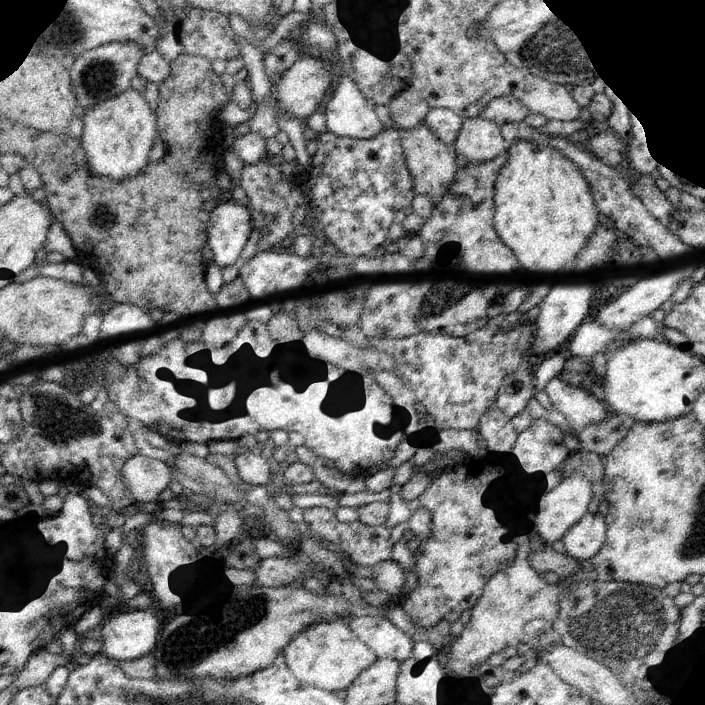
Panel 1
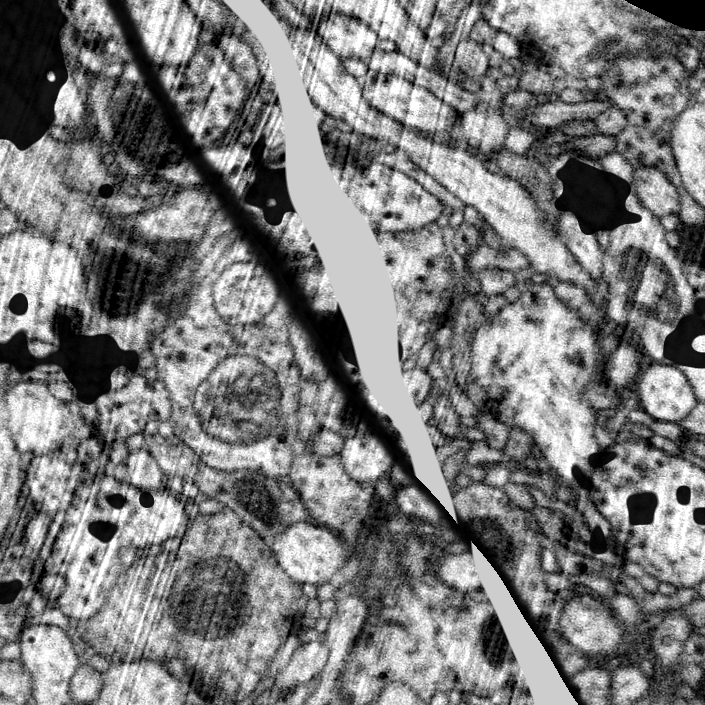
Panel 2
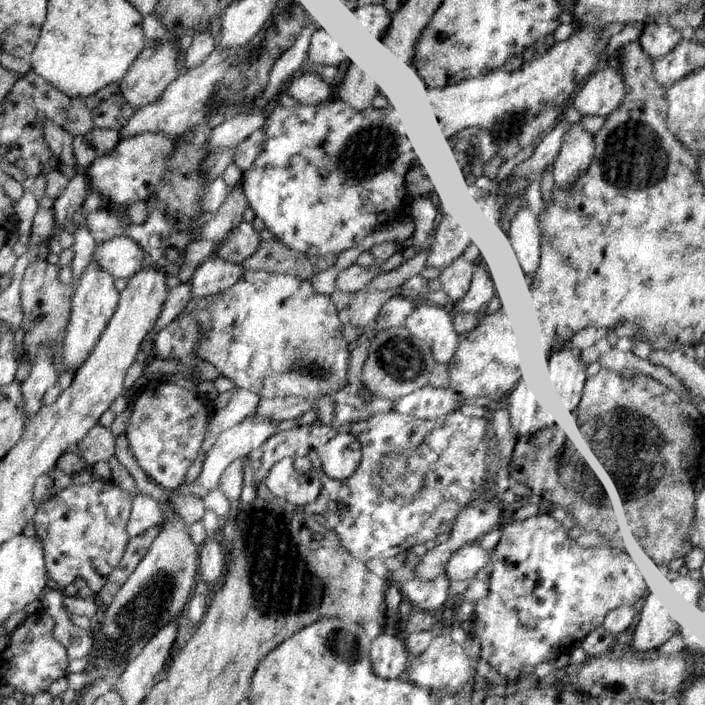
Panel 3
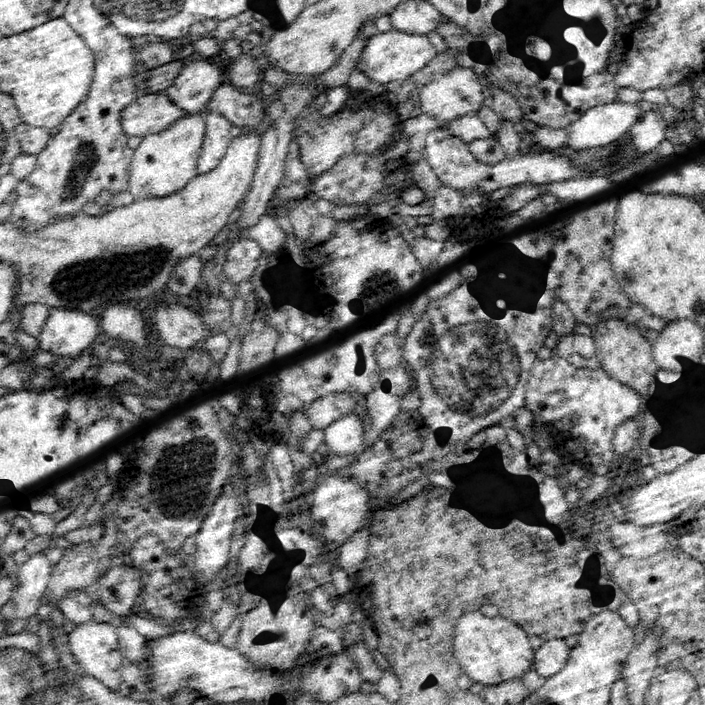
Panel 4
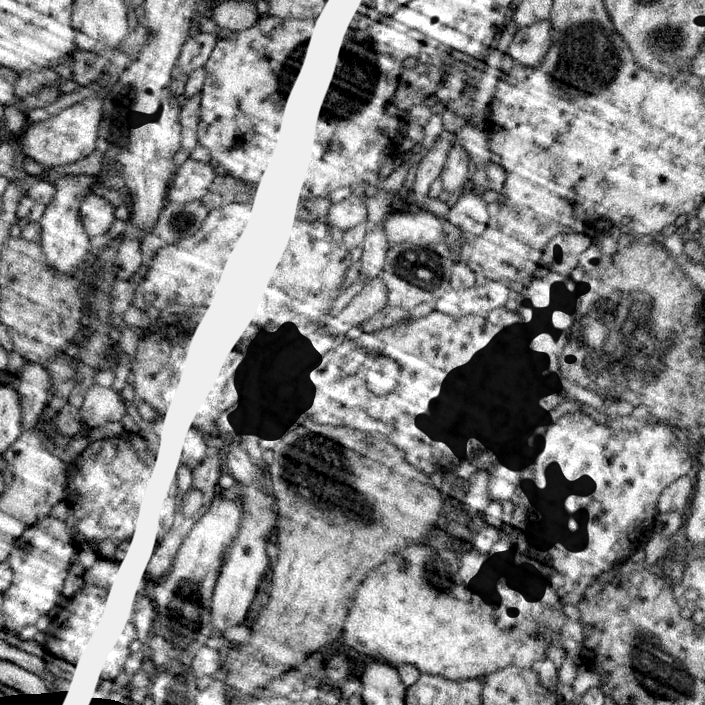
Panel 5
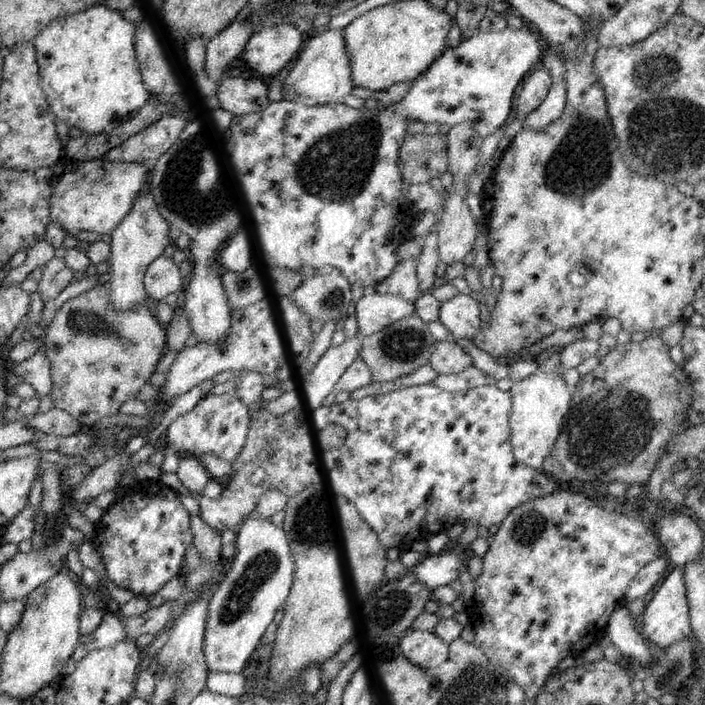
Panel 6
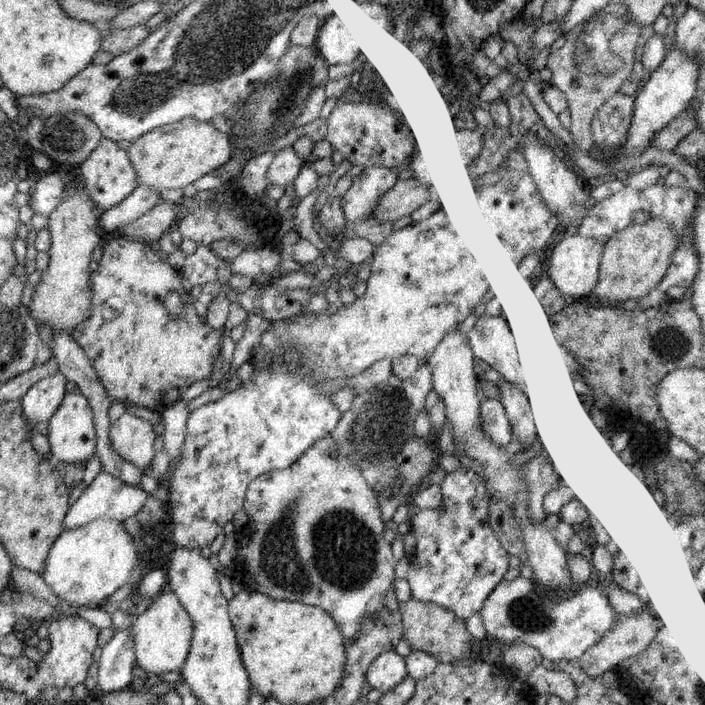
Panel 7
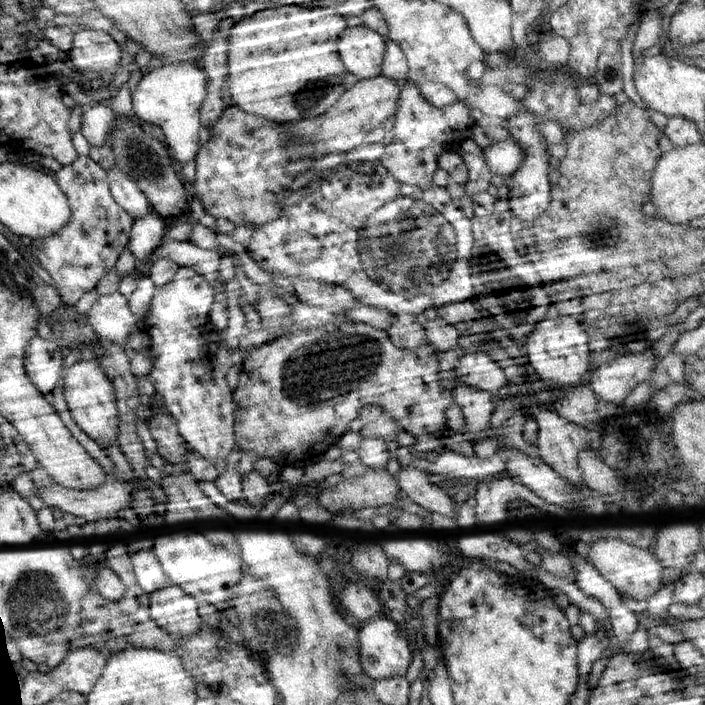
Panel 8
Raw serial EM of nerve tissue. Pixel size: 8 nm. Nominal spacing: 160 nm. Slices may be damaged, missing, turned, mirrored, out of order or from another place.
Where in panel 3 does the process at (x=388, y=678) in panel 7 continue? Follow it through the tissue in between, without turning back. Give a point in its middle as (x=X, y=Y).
(x=390, y=657)

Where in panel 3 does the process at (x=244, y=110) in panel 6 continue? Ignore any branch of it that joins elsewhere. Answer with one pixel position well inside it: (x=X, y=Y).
(x=308, y=89)

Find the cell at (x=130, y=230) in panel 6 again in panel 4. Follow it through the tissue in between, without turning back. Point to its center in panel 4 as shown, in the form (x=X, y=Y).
(x=390, y=57)

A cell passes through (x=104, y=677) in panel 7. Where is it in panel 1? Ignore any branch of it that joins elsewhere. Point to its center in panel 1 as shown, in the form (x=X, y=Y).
(x=620, y=312)

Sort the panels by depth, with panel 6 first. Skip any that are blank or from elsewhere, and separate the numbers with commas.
6, 5, 3, 2, 8, 4, 1, 7

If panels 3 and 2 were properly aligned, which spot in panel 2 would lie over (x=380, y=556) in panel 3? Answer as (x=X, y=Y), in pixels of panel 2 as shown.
(x=153, y=372)

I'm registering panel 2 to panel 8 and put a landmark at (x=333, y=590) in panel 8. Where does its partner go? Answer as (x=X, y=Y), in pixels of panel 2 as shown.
(x=613, y=347)

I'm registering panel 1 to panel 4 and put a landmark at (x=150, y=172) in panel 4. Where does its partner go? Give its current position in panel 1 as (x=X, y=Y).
(x=317, y=669)

